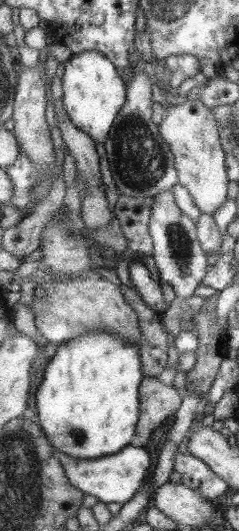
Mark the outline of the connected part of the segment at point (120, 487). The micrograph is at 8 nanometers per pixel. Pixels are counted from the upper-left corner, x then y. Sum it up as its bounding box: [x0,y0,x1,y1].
[54,446,151,505]

